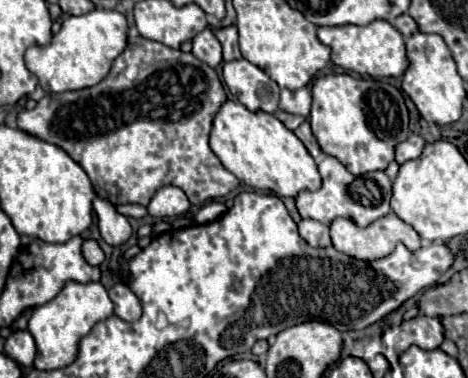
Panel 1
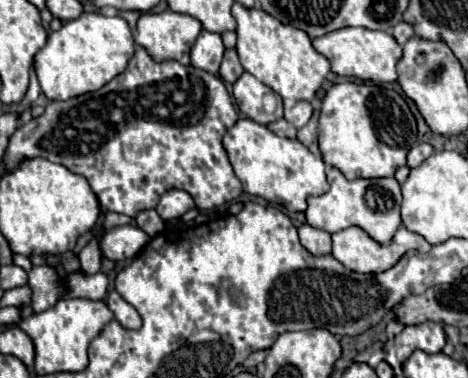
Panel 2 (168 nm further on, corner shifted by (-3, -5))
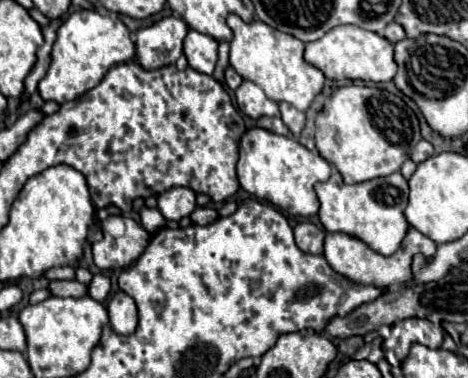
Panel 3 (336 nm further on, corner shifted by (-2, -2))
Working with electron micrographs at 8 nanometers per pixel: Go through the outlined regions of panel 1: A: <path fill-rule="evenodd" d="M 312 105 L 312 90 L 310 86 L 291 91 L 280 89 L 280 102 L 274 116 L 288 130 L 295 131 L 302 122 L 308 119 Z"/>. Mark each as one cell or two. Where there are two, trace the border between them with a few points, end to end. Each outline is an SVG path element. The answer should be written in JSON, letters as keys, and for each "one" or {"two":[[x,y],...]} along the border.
{"A":{"two":[[278,109],[280,108],[306,118]]}}

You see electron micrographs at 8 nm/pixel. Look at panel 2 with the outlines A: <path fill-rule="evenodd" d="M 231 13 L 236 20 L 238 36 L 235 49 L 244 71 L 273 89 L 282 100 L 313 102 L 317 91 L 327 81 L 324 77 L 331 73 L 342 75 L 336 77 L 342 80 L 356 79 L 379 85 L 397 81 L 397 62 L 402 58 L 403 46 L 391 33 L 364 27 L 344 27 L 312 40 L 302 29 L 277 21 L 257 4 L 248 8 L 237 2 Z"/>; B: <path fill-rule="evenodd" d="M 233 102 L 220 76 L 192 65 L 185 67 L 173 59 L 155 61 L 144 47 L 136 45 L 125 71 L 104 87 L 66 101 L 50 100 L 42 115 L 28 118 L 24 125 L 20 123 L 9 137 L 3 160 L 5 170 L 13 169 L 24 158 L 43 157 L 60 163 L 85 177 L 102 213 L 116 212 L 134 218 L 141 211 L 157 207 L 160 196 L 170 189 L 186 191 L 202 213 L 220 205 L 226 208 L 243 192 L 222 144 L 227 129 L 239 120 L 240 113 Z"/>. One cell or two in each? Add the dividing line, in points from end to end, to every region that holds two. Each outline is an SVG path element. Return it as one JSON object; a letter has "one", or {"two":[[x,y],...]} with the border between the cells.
{"A":{"two":[[312,40],[311,44],[329,62],[331,72]]},"B":"one"}

